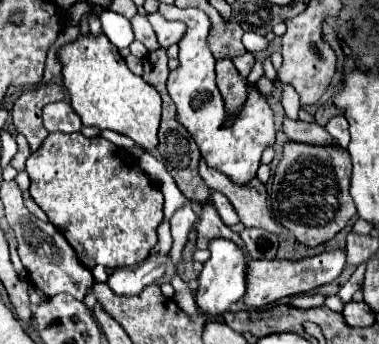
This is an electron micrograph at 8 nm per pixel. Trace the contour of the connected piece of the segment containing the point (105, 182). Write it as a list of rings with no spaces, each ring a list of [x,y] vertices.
[[[54,132],[48,134],[42,146],[30,154],[30,158],[26,160],[26,172],[30,176],[30,194],[34,202],[64,234],[68,244],[76,250],[78,260],[88,270],[94,270],[98,264],[104,270],[138,266],[150,256],[150,250],[154,250],[158,242],[156,230],[162,222],[164,198],[162,192],[146,176],[146,172],[142,172],[136,158],[132,158],[126,150],[120,150],[118,146],[100,136],[86,138],[80,132]]]

